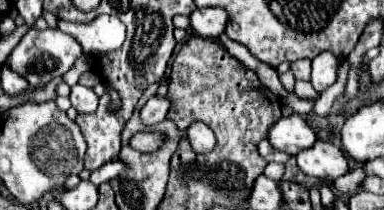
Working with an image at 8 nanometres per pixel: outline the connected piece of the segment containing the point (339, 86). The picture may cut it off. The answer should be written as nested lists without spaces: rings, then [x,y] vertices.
[[[342,61],[340,69],[338,69],[338,81],[332,87],[328,87],[326,93],[322,93],[318,97],[318,101],[316,101],[314,109],[312,109],[312,113],[316,117],[326,117],[328,115],[328,109],[334,103],[334,97],[338,97],[338,93],[342,93],[344,87],[346,87],[346,77],[348,77],[348,61]]]

